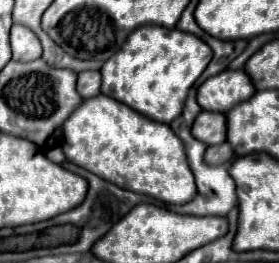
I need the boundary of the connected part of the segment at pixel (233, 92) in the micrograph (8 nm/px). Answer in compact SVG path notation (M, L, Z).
M225 69L223 73L209 77L197 89L197 103L205 111L227 113L241 101L247 101L255 93L253 81L245 71Z

